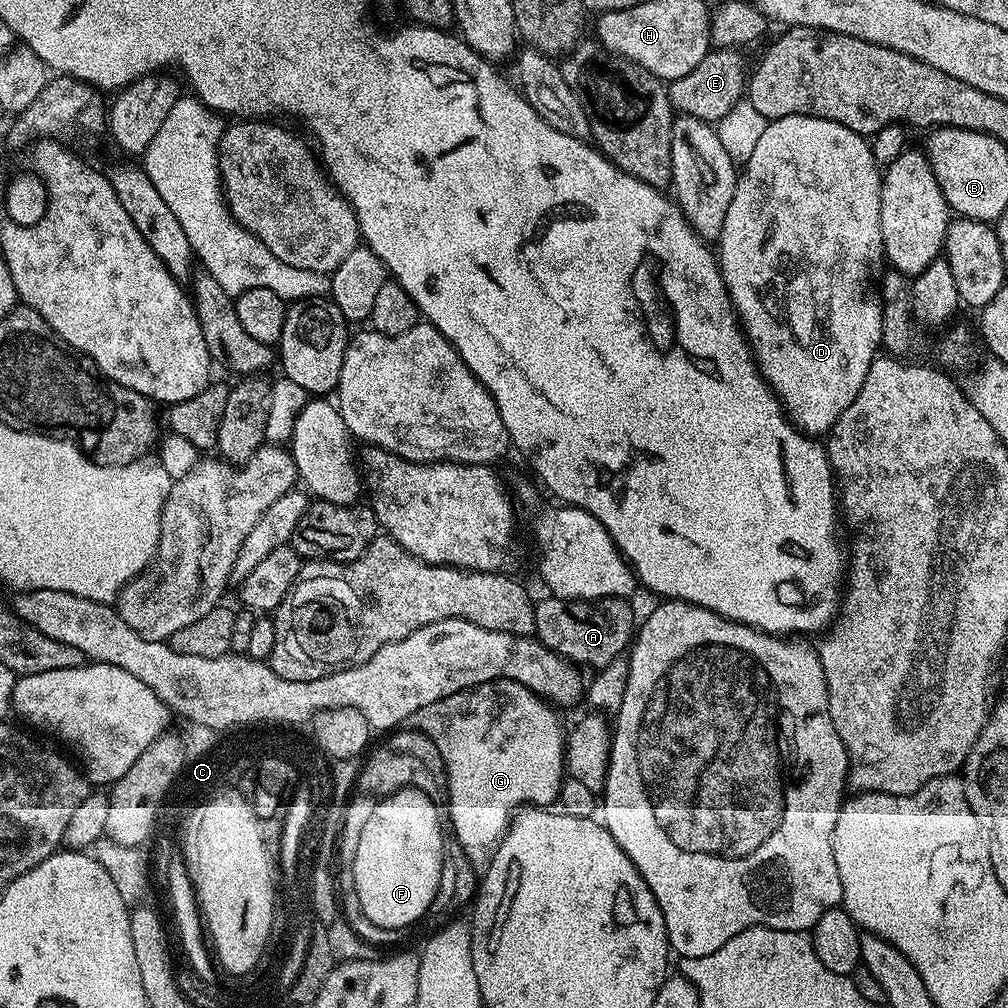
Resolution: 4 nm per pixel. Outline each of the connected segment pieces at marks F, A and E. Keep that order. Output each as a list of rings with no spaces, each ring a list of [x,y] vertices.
[[[405,786],[393,791],[385,800],[376,800],[372,811],[362,827],[362,836],[358,839],[357,854],[352,866],[352,882],[357,894],[360,911],[371,916],[376,923],[393,925],[415,925],[415,920],[424,916],[424,911],[432,908],[432,900],[442,887],[440,875],[444,872],[444,836],[440,833],[442,812],[432,805],[432,800],[424,792],[418,792],[413,786]]]
[[[611,594],[591,602],[547,599],[535,601],[534,636],[539,643],[551,650],[553,655],[581,669],[599,670],[608,665],[611,660],[617,659],[629,647],[634,636],[634,624],[632,628],[634,613],[627,603],[623,604],[622,601],[615,600]]]
[[[713,47],[682,78],[671,81],[667,85],[668,100],[672,103],[673,109],[681,116],[693,116],[699,120],[719,122],[735,104],[741,103],[746,92],[746,68],[744,72],[744,56],[735,47],[717,48]]]

